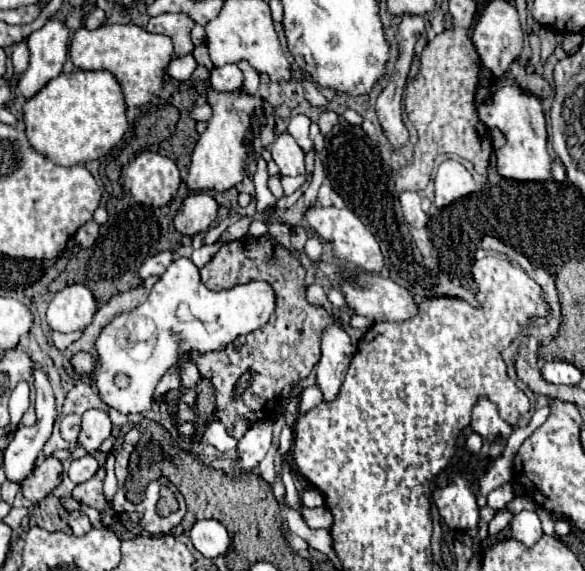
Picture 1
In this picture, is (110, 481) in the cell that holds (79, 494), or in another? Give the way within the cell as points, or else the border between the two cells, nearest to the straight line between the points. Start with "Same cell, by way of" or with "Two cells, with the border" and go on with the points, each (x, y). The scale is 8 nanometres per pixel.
Two cells, with the border (104, 468), (106, 470), (106, 478), (104, 479), (103, 492), (105, 498), (110, 502)

